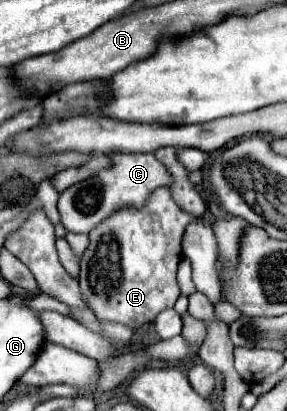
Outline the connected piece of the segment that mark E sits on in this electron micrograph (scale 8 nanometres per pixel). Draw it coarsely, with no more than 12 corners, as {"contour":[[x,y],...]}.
{"contour":[[169,188],[89,232],[97,318],[139,328],[179,298],[189,222]]}

